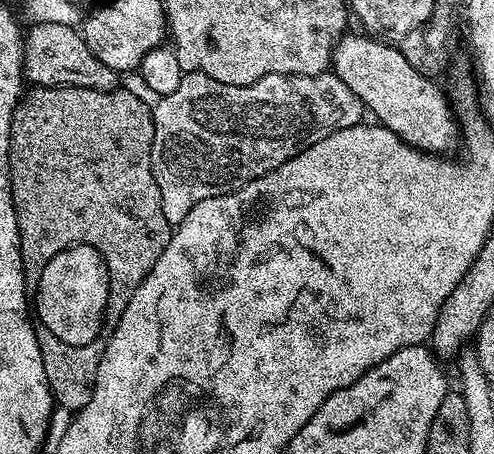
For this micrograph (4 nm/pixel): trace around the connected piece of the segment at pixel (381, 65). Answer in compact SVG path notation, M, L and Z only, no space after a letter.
M345 33L332 51L331 70L362 100L371 118L390 129L402 141L430 155L452 153L461 142L460 124L453 104L444 96L435 78L418 73L401 53L399 46L381 41L368 33Z

